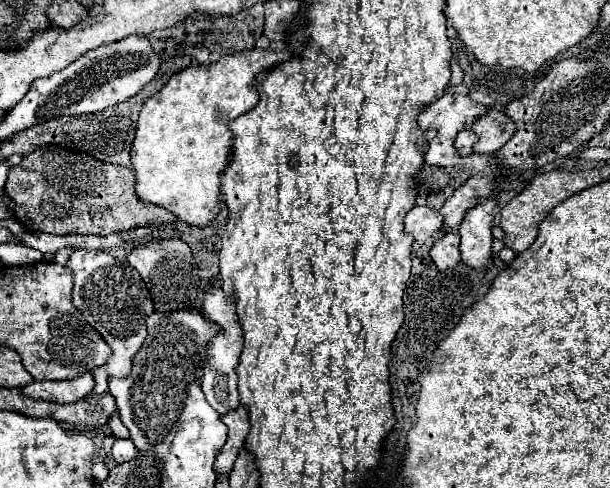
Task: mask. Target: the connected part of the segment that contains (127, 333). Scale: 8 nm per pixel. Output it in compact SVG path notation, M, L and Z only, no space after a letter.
M78 249L70 255L66 267L74 273L74 305L114 351L110 361L94 371L96 387L92 393L102 395L108 391L110 377L130 375L134 353L138 353L146 339L146 317L154 311L152 297L138 271L132 265L126 265L126 261L114 259L112 253Z

